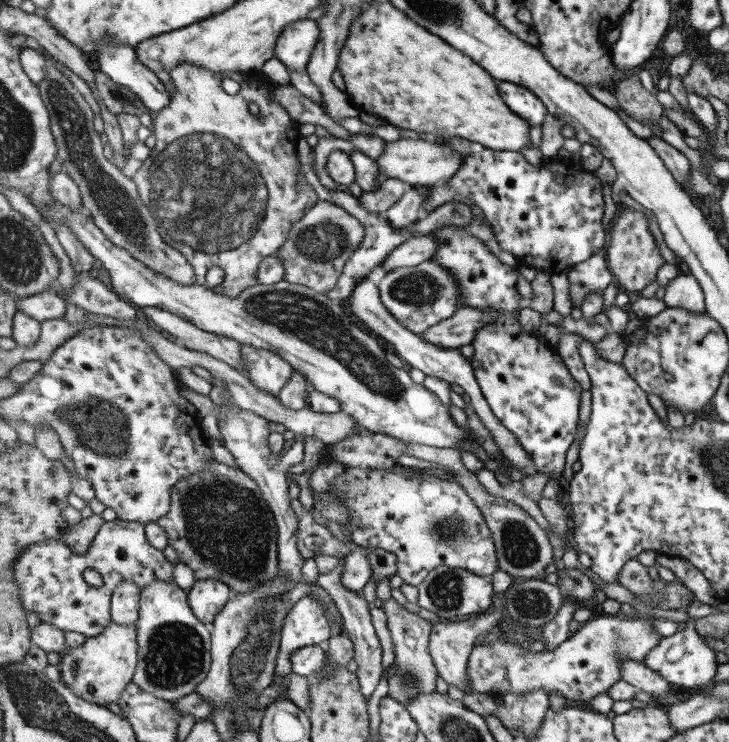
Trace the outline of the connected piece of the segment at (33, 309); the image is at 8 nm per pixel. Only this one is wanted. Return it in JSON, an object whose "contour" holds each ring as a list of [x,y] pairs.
{"contour":[[[45,291],[23,299],[18,308],[31,318],[44,323],[46,320],[62,319],[66,315],[66,300],[55,291]]]}

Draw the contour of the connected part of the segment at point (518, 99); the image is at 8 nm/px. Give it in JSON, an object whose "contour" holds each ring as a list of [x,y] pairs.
{"contour":[[[500,81],[499,92],[506,101],[507,106],[525,121],[531,123],[531,127],[543,126],[547,118],[547,105],[530,89],[521,84],[513,84],[509,81]]]}

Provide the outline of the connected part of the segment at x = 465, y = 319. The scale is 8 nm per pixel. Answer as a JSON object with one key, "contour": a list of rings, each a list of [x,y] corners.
{"contour":[[[463,306],[453,316],[435,324],[420,336],[441,348],[461,348],[471,345],[482,326],[494,323],[500,314],[494,308],[482,310]]]}

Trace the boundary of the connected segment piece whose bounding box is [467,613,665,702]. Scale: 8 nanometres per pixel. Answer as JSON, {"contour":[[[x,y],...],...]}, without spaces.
{"contour":[[[601,614],[593,618],[589,623],[582,624],[578,631],[567,642],[561,644],[561,647],[555,648],[549,652],[527,652],[519,644],[508,642],[507,639],[497,640],[485,644],[484,646],[475,646],[473,654],[469,659],[469,683],[473,693],[481,693],[501,698],[507,694],[527,695],[533,691],[543,689],[547,694],[556,693],[564,696],[567,701],[590,702],[596,696],[607,693],[609,688],[616,682],[623,680],[621,664],[625,659],[636,660],[642,663],[649,658],[649,652],[659,646],[665,637],[661,637],[655,631],[655,621],[641,617],[638,614],[627,617],[623,614],[607,615]]]}

